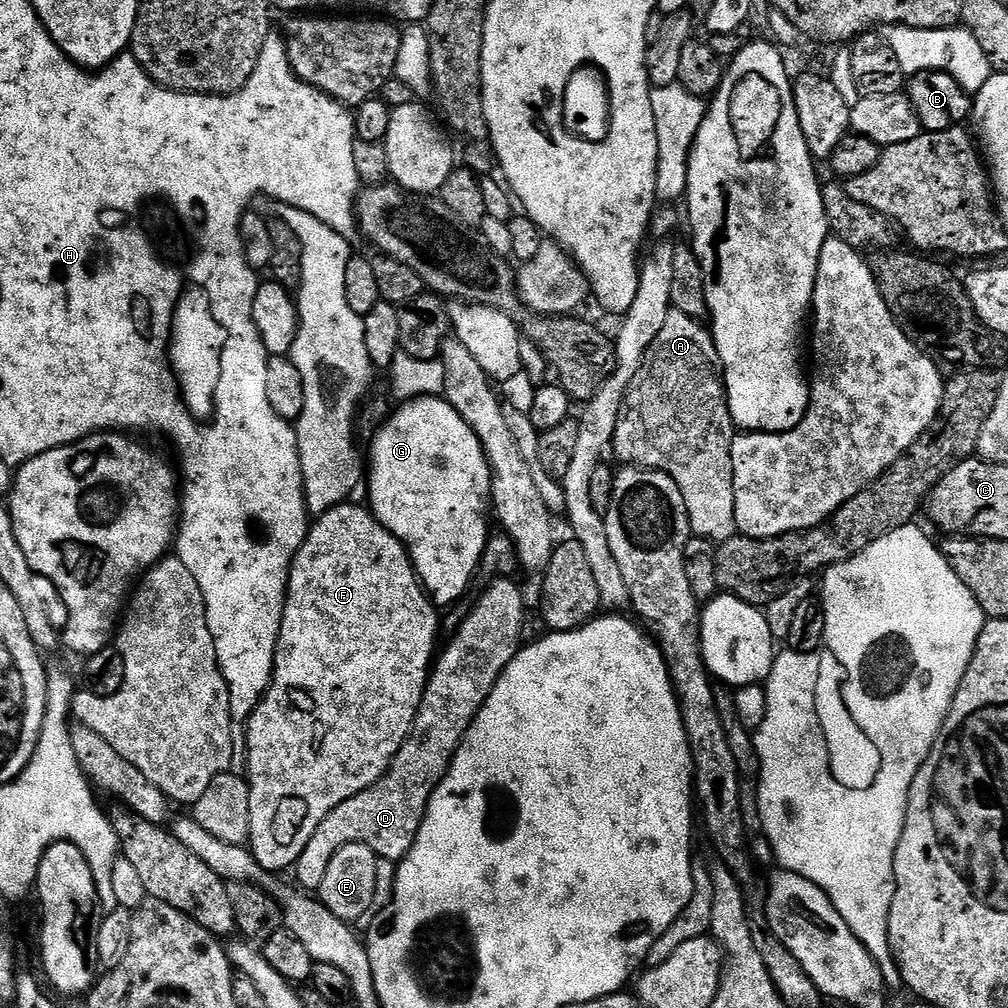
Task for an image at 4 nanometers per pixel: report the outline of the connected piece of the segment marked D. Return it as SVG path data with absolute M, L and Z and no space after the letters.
M496 578L476 600L476 605L461 619L456 637L448 649L439 653L408 741L388 767L388 773L374 786L342 802L314 830L306 850L296 859L295 883L304 890L319 889L326 868L335 852L348 843L364 843L379 858L399 862L414 846L414 838L424 821L432 791L448 773L458 746L464 740L478 710L498 682L509 662L522 647L520 631L524 628L524 596L512 578Z

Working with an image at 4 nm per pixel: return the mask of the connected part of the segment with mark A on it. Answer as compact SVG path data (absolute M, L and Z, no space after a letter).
M675 310L668 313L662 330L658 330L658 338L654 338L650 350L646 350L642 370L634 374L634 382L630 382L626 390L611 451L616 452L621 465L655 468L657 472L665 472L667 476L674 478L686 502L692 536L723 542L737 535L732 473L734 425L728 409L728 396L724 392L724 381L714 363L716 347L712 334L702 325L704 324L699 319L688 317L684 313Z

